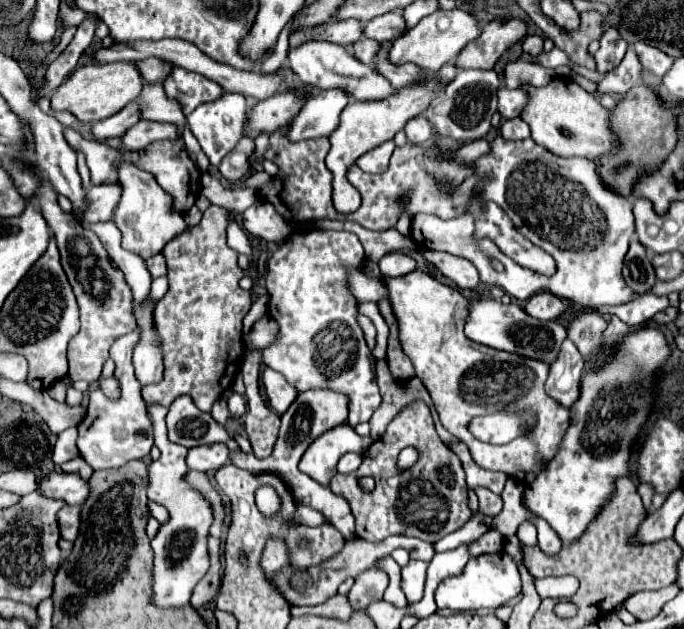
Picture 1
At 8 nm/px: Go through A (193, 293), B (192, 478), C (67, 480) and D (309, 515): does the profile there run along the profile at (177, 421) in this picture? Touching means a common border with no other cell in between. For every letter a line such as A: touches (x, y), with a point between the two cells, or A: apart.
A: touches (192, 401)
B: apart
C: apart
D: apart

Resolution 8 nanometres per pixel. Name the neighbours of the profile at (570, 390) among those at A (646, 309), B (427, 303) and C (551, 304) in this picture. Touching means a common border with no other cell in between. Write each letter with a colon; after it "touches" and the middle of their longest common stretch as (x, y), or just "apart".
A: apart
B: touches (548, 394)
C: apart

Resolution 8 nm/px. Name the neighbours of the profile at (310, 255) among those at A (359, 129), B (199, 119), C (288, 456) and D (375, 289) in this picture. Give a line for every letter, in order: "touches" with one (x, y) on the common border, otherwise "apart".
A: apart
B: apart
C: touches (333, 390)
D: touches (348, 284)

